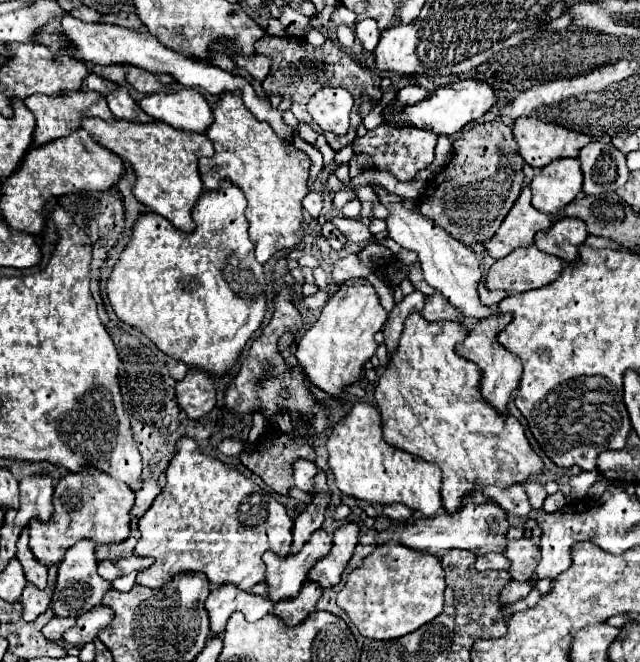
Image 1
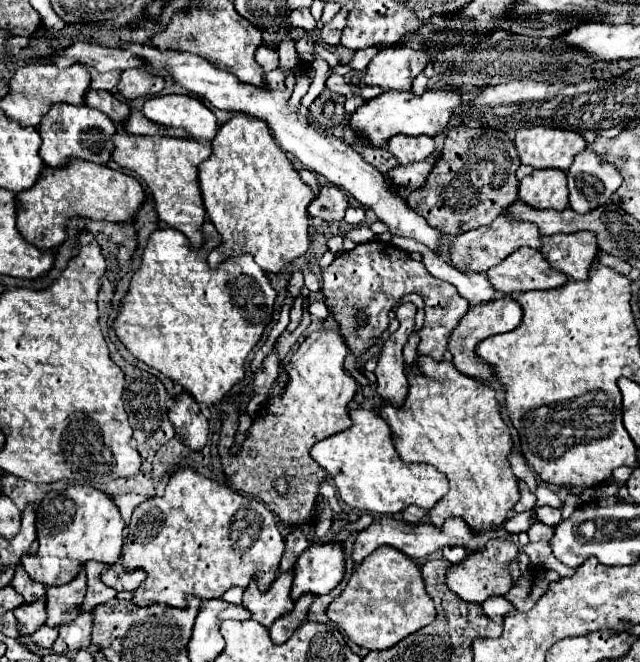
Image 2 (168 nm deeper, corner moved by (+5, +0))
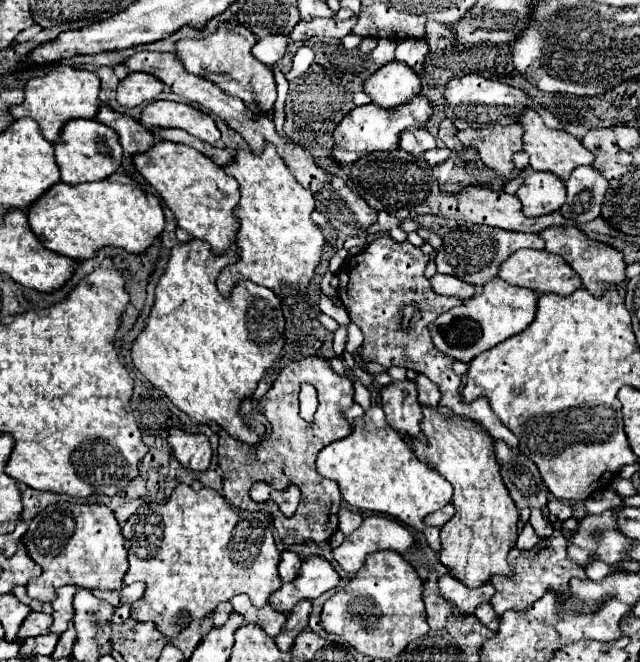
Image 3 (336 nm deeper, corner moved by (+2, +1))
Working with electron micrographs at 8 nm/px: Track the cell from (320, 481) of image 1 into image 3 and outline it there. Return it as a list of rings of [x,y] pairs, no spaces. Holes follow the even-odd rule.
[[[284,551],[282,553],[282,559],[280,559],[280,565],[278,565],[278,571],[280,571],[280,579],[286,583],[286,581],[292,581],[298,573],[300,573],[300,557],[294,553],[294,551]]]

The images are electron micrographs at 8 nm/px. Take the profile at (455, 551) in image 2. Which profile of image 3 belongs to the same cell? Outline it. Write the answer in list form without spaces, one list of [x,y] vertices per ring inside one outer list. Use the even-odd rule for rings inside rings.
[[[381,406],[370,407],[362,417],[354,419],[352,425],[354,431],[348,437],[334,441],[320,451],[316,461],[318,473],[338,483],[342,499],[348,505],[360,511],[386,513],[416,527],[426,535],[434,553],[438,553],[441,550],[439,528],[426,527],[422,519],[450,503],[452,485],[438,471],[432,471],[416,459],[404,437],[388,425]]]

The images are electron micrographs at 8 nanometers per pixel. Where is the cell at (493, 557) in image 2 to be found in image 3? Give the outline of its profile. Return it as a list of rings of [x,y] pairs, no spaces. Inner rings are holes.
[[[444,573],[438,579],[438,587],[440,587],[440,595],[448,599],[456,607],[458,613],[474,613],[474,609],[480,603],[490,601],[490,597],[496,593],[492,583],[468,589],[464,583],[460,583],[460,579],[456,579],[450,573]]]

